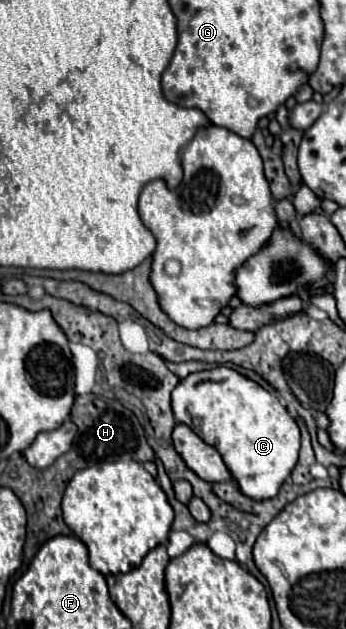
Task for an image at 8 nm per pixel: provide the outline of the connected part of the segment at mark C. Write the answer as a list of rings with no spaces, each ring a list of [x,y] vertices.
[[[228,371],[222,381],[200,381],[196,383],[196,377],[190,375],[178,383],[178,387],[172,391],[172,411],[178,423],[188,425],[204,443],[212,445],[224,459],[224,465],[228,467],[232,479],[236,481],[236,487],[242,495],[250,499],[272,499],[278,495],[282,483],[292,473],[298,451],[300,451],[300,429],[296,421],[290,417],[284,405],[280,405],[278,397],[268,393],[258,383],[242,377],[236,371]]]

